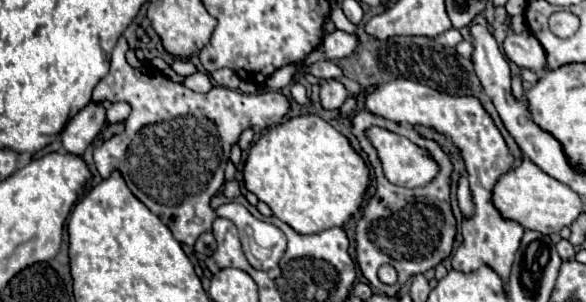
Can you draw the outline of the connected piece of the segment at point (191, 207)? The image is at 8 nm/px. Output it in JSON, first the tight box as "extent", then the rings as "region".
{"extent":[93,36,289,246],"region":[[[121,36],[111,58],[109,74],[95,86],[93,102],[129,102],[131,116],[125,120],[123,136],[113,136],[99,148],[95,148],[95,166],[101,178],[107,178],[111,170],[119,170],[131,188],[131,192],[153,212],[157,214],[163,224],[173,232],[175,240],[187,246],[193,246],[199,234],[211,228],[211,222],[217,218],[215,210],[209,206],[209,200],[223,188],[225,184],[225,164],[229,160],[231,144],[235,144],[245,128],[253,128],[261,124],[261,128],[271,128],[281,122],[281,118],[289,110],[289,100],[279,92],[257,92],[257,94],[243,94],[237,90],[229,90],[223,86],[213,86],[207,94],[197,94],[183,84],[175,84],[165,78],[161,72],[141,66],[131,68],[125,60],[127,40]]]}

